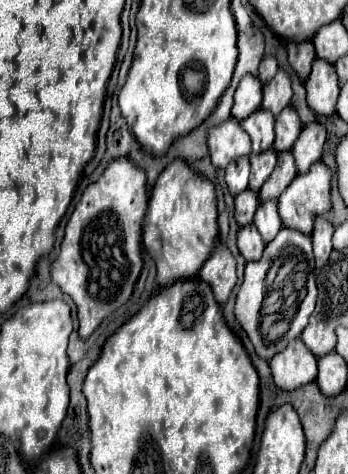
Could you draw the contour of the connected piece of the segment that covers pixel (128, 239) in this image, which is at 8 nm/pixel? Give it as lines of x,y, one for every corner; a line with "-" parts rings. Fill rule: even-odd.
129,158
111,162
101,178
89,184
65,226
59,256
51,262
53,282
77,304
79,338
87,340
97,326
133,294
143,268
141,222
147,210
147,180

